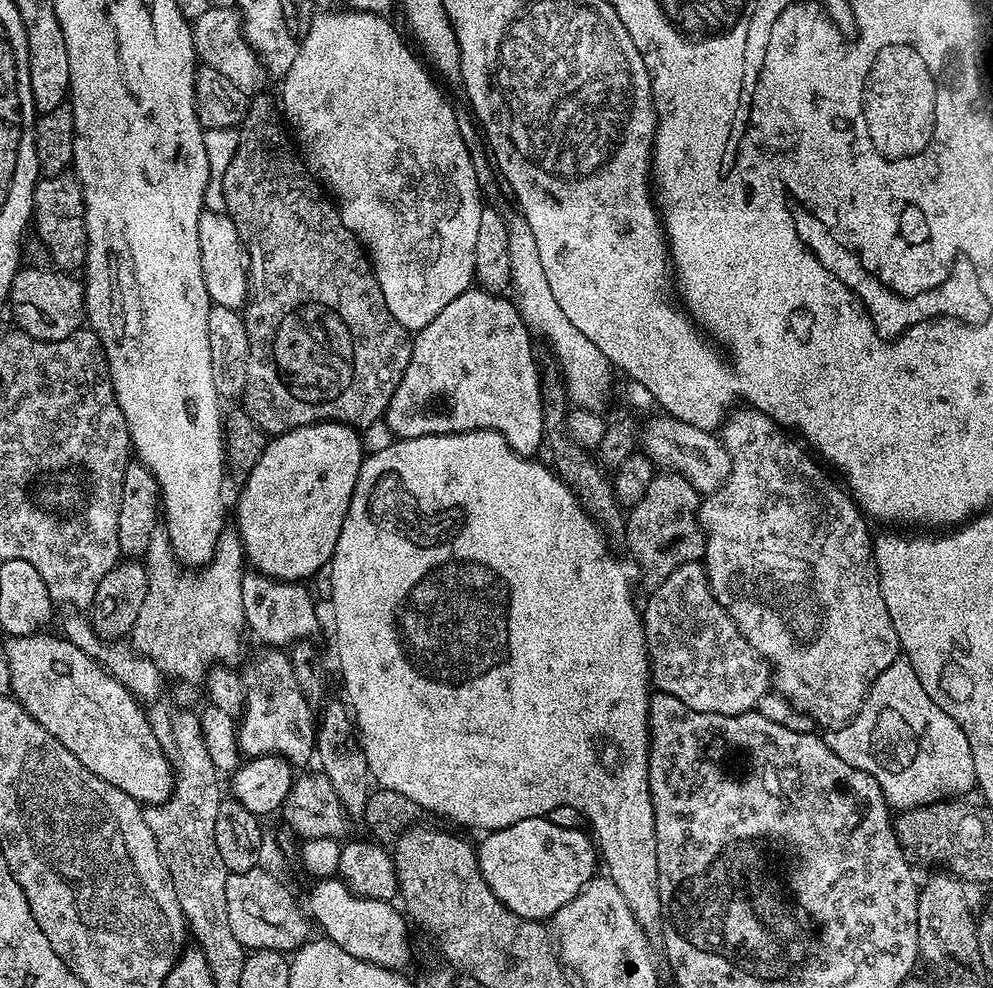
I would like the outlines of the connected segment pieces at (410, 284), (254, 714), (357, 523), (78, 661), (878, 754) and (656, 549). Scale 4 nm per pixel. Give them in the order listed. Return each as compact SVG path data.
M324 10L319 14L313 15L312 21L308 24L306 34L302 38L300 43L300 49L298 55L294 57L294 66L290 66L290 70L282 77L282 84L284 84L284 104L282 100L282 112L286 117L288 116L287 123L293 124L296 127L296 136L294 132L294 140L300 143L299 151L302 153L303 159L306 161L306 167L313 176L316 177L317 181L330 193L331 199L334 201L336 208L340 211L340 217L342 222L346 226L346 230L350 230L356 235L357 240L360 241L361 245L370 253L370 263L372 265L373 272L376 273L378 278L378 286L382 290L382 298L386 298L386 306L390 310L390 314L394 314L394 318L398 318L398 322L402 322L402 326L407 328L409 333L415 334L420 329L426 327L430 322L434 322L434 318L438 318L438 314L442 314L442 310L446 310L446 306L450 306L450 302L454 302L454 298L458 298L458 294L468 291L469 288L473 287L474 284L474 246L477 245L477 233L478 233L478 222L480 222L482 210L485 205L482 203L482 193L478 182L476 181L476 171L474 165L470 160L470 152L466 148L466 143L462 140L462 136L458 130L458 112L457 109L452 109L452 104L447 100L446 97L440 93L438 85L432 81L434 79L433 73L429 71L427 67L422 63L421 57L408 49L407 44L403 38L400 37L400 32L395 28L394 25L388 21L387 15L379 12L357 12L355 10Z
M267 646L257 649L240 672L246 689L244 711L238 720L240 751L248 758L289 754L299 746L300 740L315 741L318 726L314 721L314 708L298 686L298 678L294 678L287 651Z
M479 428L479 429L478 429L478 430L474 430L474 431L473 431L473 432L463 432L463 433L462 433L462 434L446 434L446 435L445 435L445 436L423 436L423 437L422 437L422 438L410 438L410 439L409 439L409 440L398 440L398 439L393 439L393 440L392 440L392 441L391 441L391 443L392 443L392 444L388 444L388 445L386 445L386 446L385 446L385 448L380 448L380 449L378 449L378 450L377 450L377 452L372 452L372 451L369 451L369 452L368 452L368 453L367 453L367 455L365 455L365 457L364 457L364 461L363 461L363 462L362 462L362 466L361 466L361 467L360 467L360 473L359 473L359 474L358 474L358 482L357 482L357 483L356 483L356 485L355 485L355 486L354 486L354 494L353 494L353 495L352 495L352 497L351 497L351 498L350 498L350 510L349 510L349 511L348 511L348 513L347 513L347 514L346 514L346 518L345 518L345 519L344 519L344 521L343 521L343 522L342 522L342 534L338 534L338 546L334 546L334 554L333 554L333 555L332 555L332 559L331 559L331 561L330 561L330 569L331 569L331 568L332 568L332 573L330 573L330 574L329 574L329 576L328 576L328 584L329 584L329 586L330 586L330 587L332 587L332 616L333 616L333 618L334 618L334 619L336 619L336 656L337 656L337 658L338 658L338 659L340 659L340 672L341 672L341 674L342 674L342 675L344 675L344 688L345 688L345 690L346 690L346 691L348 691L348 698L347 698L347 697L346 697L346 700L347 700L347 703L348 703L348 704L349 704L349 705L350 705L350 708L351 708L351 711L352 711L352 712L353 712L353 713L354 713L354 724L355 724L355 727L356 727L356 728L357 728L357 729L358 729L358 737L359 737L359 741L360 741L360 743L361 743L361 744L362 744L362 745L363 745L363 748L364 748L364 752L365 752L365 758L366 758L366 762L367 762L367 763L368 763L368 769L369 769L369 771L370 771L370 772L371 772L371 779L372 779L372 780L373 780L373 781L375 781L375 783L376 783L376 784L377 784L377 785L379 785L379 787L381 787L381 788L389 788L389 789L390 789L390 790L394 790L394 791L397 791L397 792L398 792L398 794L404 794L404 795L405 795L405 796L406 796L406 798L410 798L410 801L412 801L412 802L414 802L414 803L416 803L416 804L417 804L417 806L418 806L418 807L419 807L419 808L420 808L420 809L421 809L421 810L423 810L423 811L424 811L424 812L425 812L425 813L428 813L428 812L433 812L433 814L434 814L434 815L436 815L436 816L445 816L445 818L446 818L446 819L448 819L448 820L453 820L453 822L454 822L454 823L456 823L456 824L461 824L461 826L462 826L462 827L464 827L464 828L484 828L484 829L483 829L483 831L484 831L484 832L485 832L485 833L490 833L490 832L496 832L496 831L498 831L498 829L500 829L500 828L509 828L509 827L510 827L510 826L514 826L514 822L522 822L522 818L534 818L534 817L535 817L535 816L547 816L547 815L548 815L548 813L549 813L549 812L551 812L551 811L552 811L552 810L554 810L554 809L555 809L555 808L556 808L556 807L560 807L560 806L572 806L572 807L574 807L574 809L575 809L575 810L578 810L578 811L579 811L579 812L580 812L580 813L581 813L581 815L582 815L582 816L583 816L583 819L584 819L584 820L585 820L585 821L586 821L586 824L587 824L587 827L588 827L588 828L589 828L589 829L590 829L590 832L591 832L591 835L592 835L592 836L593 836L593 837L594 837L594 843L595 843L595 845L596 845L596 847L597 847L597 849L598 849L598 856L599 856L599 859L600 859L600 860L601 860L601 861L602 861L602 864L603 864L603 867L604 867L604 864L605 864L605 866L606 866L606 867L608 867L608 869L606 869L606 875L607 875L607 877L608 877L608 879L609 879L609 880L612 880L612 881L613 881L613 882L614 882L614 886L618 886L618 891L619 891L619 892L620 892L620 893L622 893L622 898L626 898L626 904L627 904L627 905L628 905L628 906L630 906L630 914L634 914L634 918L635 918L635 919L636 919L636 921L637 921L637 922L638 922L638 926L639 926L639 927L640 927L640 929L642 929L642 931L644 931L644 933L645 933L645 934L647 934L647 935L648 935L648 942L649 942L649 944L651 944L651 945L653 945L653 946L656 946L656 945L659 945L659 944L660 944L660 943L661 943L661 941L663 941L663 939L664 939L664 930L663 930L663 927L662 927L662 925L661 925L661 922L660 922L660 915L661 915L661 914L662 914L662 898L661 898L661 897L660 897L660 895L659 895L659 894L658 894L658 858L657 858L657 857L656 857L656 831L655 831L655 830L654 830L654 806L653 806L653 805L652 805L652 799L651 799L651 798L650 798L650 786L649 786L649 785L648 785L648 749L649 749L649 747L650 747L650 729L649 729L649 727L648 727L648 701L649 701L649 699L650 699L650 673L649 673L649 670L648 670L648 647L647 647L647 646L646 646L646 638L645 638L645 637L644 637L644 625L643 625L643 623L642 623L642 612L641 612L641 609L640 609L640 608L639 608L639 607L638 607L638 604L637 604L637 608L636 608L636 604L635 604L635 602L634 602L634 601L632 601L632 572L633 572L633 576L634 576L634 568L633 568L633 565L632 565L632 564L631 564L631 563L629 563L629 561L628 561L628 560L627 560L627 559L625 559L625 560L626 560L626 561L624 561L624 560L619 560L619 558L618 558L618 557L616 557L616 556L615 556L615 554L614 554L614 553L612 553L612 552L611 552L611 550L610 550L610 549L608 549L608 540L607 540L607 538L606 538L606 537L604 537L604 532L603 532L603 530L602 530L602 529L600 529L600 528L599 528L599 526L598 526L598 525L596 525L596 524L595 524L595 522L594 522L594 521L592 521L592 520L591 520L591 518L590 518L590 517L588 517L588 512L587 512L587 510L586 510L586 509L584 509L584 508L587 508L587 507L585 507L585 505L584 505L584 504L583 504L583 503L582 503L582 501L580 501L580 499L579 499L579 498L578 498L578 497L576 497L576 495L575 495L575 494L573 494L573 492L571 492L571 490L570 490L570 489L569 489L569 488L567 488L567 487L566 487L566 485L565 485L565 484L564 484L564 483L563 483L563 482L562 482L562 481L560 481L560 477L559 477L559 476L557 476L557 475L556 475L556 473L555 473L555 472L553 472L553 471L552 471L552 469L551 469L551 468L549 468L549 467L548 467L548 465L547 465L547 463L544 463L544 462L541 462L541 461L540 461L540 464L539 464L539 462L538 462L538 461L539 461L539 459L536 459L536 458L525 458L525 457L522 457L522 456L519 456L519 455L518 455L518 454L517 454L517 453L516 453L516 452L514 452L514 451L512 451L512 449L511 449L511 448L509 448L509 447L508 447L508 443L507 443L507 442L506 442L506 438L502 438L502 434L498 434L498 433L497 433L497 432L495 432L495 431L494 431L494 430L490 430L490 429L489 429L489 428Z
M48 635L13 636L3 641L2 651L10 662L11 695L34 718L34 722L38 722L42 730L54 734L54 738L58 738L58 742L62 742L62 746L66 746L66 750L70 750L90 774L98 774L102 782L110 782L110 786L130 794L130 798L141 805L165 804L172 797L174 787L172 763L154 736L149 713L140 709L141 701L93 656L74 646L63 635Z
M903 658L896 660L890 666L886 666L886 670L882 670L882 674L878 674L878 678L868 692L868 697L864 699L864 705L860 707L860 713L849 724L829 731L826 739L830 750L834 750L834 754L838 754L838 758L842 758L842 762L850 762L850 766L870 774L870 778L874 778L874 782L878 782L878 786L884 797L888 799L889 805L896 810L920 808L924 804L935 804L937 800L960 798L968 794L968 791L973 791L976 788L974 758L970 754L970 742L966 742L966 734L962 734L962 726L958 726L958 722L954 722L954 718L950 718L950 714L946 714L946 710L934 706L930 694L926 694L926 690L922 690L922 682L918 682L918 674L914 674L914 666L910 666L910 662Z
M664 470L653 475L650 486L646 486L646 494L631 505L629 512L632 513L624 528L624 540L632 551L631 559L639 575L640 572L644 575L648 590L654 590L666 582L666 578L670 578L678 566L697 563L703 557L706 533L700 527L701 499L701 493L690 486L686 477Z

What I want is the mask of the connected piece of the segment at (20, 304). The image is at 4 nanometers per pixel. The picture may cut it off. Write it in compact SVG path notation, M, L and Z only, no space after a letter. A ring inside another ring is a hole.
M21 267L10 286L8 304L12 308L13 318L16 319L15 327L35 340L58 342L81 331L86 324L83 283L51 267Z

